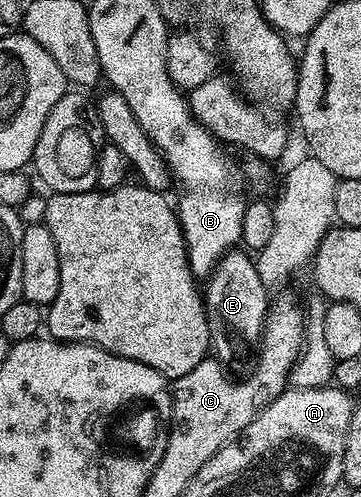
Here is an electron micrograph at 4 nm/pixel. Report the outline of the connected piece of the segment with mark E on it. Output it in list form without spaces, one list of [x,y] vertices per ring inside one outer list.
[[[249,251],[225,252],[205,281],[204,303],[213,359],[223,366],[249,361],[262,342],[268,307],[268,289],[260,278],[255,257]]]

